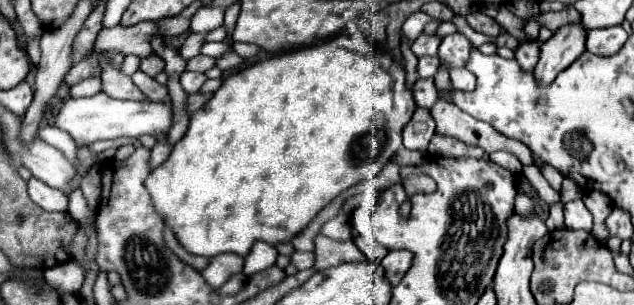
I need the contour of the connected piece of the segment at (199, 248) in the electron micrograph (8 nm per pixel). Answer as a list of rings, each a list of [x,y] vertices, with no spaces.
[[[358,29],[352,35],[338,35],[322,45],[314,47],[304,47],[292,53],[284,53],[280,57],[272,57],[266,61],[260,61],[252,65],[250,69],[244,69],[232,77],[226,77],[222,81],[222,87],[214,93],[214,97],[190,117],[188,131],[184,137],[174,145],[168,161],[164,161],[160,167],[156,167],[148,179],[144,181],[152,203],[162,217],[164,225],[172,229],[176,235],[178,243],[192,255],[202,255],[202,257],[216,257],[220,253],[236,253],[236,255],[248,255],[252,245],[256,241],[264,241],[268,245],[278,245],[278,243],[290,243],[302,229],[308,227],[308,223],[342,191],[348,187],[374,179],[380,175],[384,165],[390,161],[390,157],[402,147],[402,129],[410,121],[412,113],[416,109],[412,93],[406,89],[406,77],[404,77],[404,67],[400,67],[390,55],[376,51],[370,39],[362,35]]]

